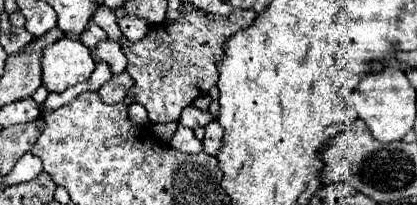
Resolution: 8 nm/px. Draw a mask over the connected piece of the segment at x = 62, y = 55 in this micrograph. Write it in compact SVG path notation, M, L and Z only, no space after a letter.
M63 36L43 50L41 66L43 84L53 92L67 90L69 86L87 80L95 70L91 50L83 42L69 36Z

